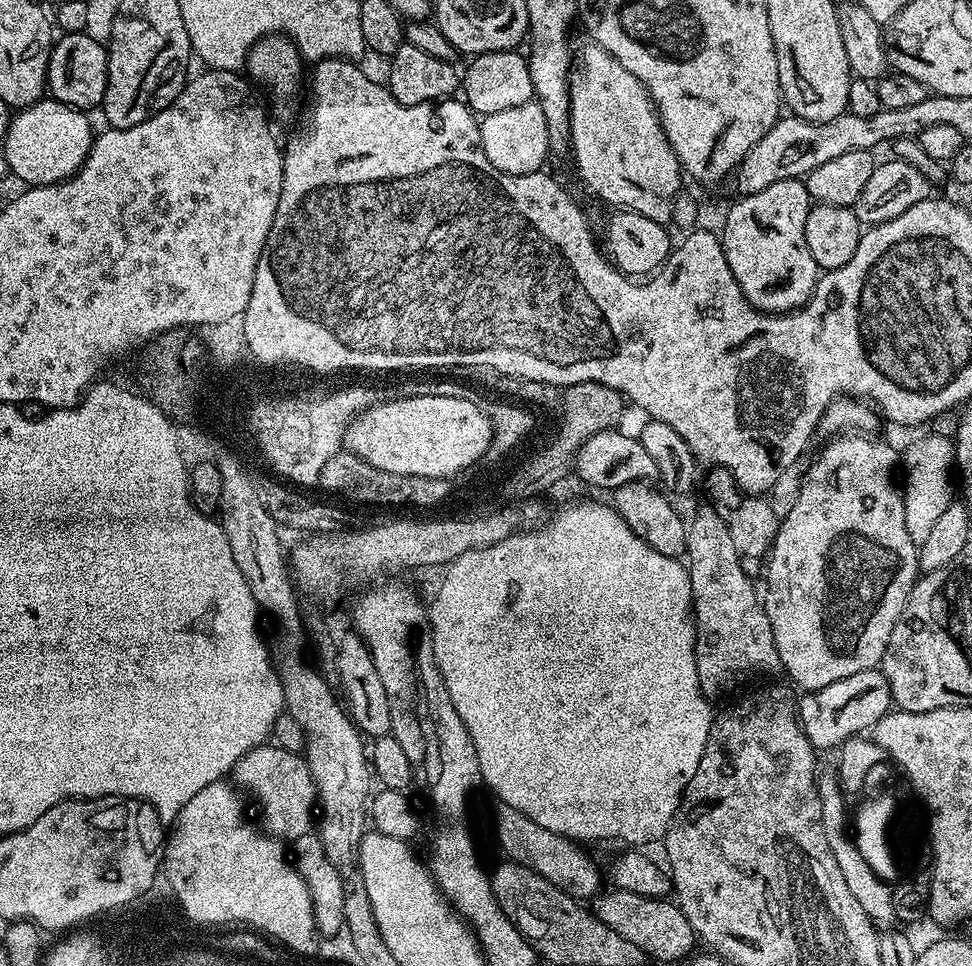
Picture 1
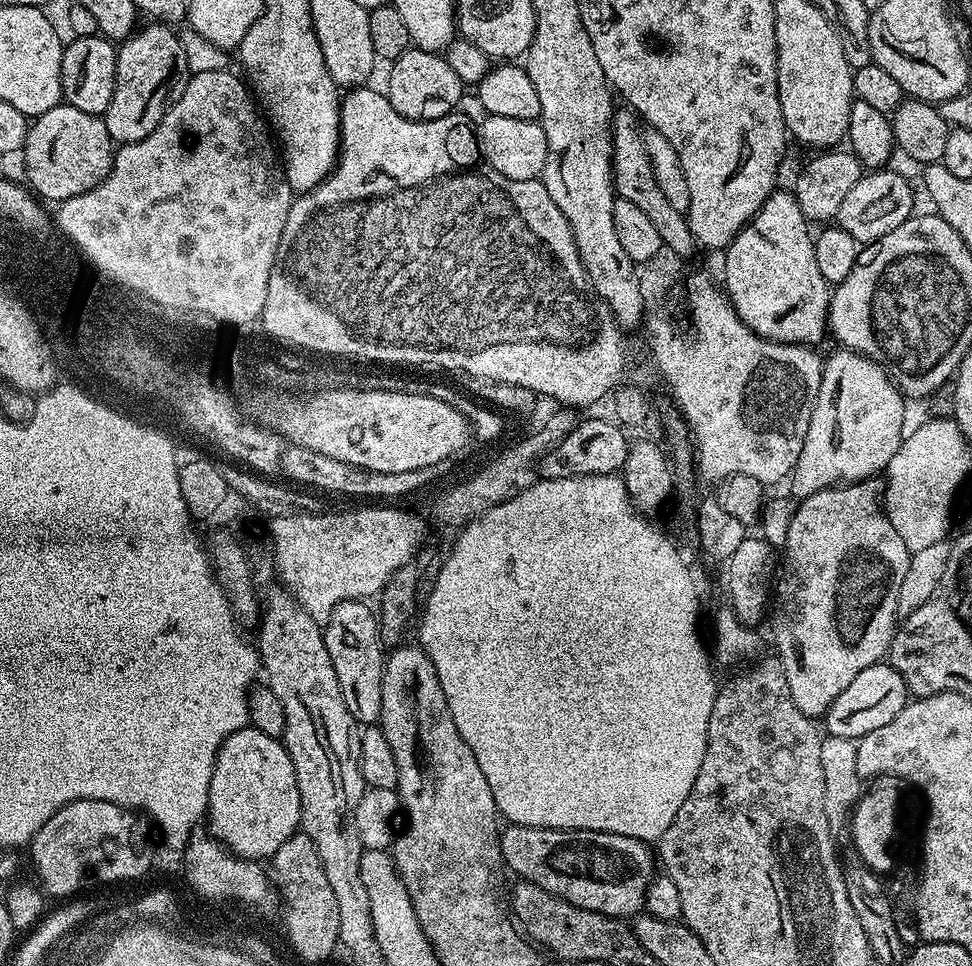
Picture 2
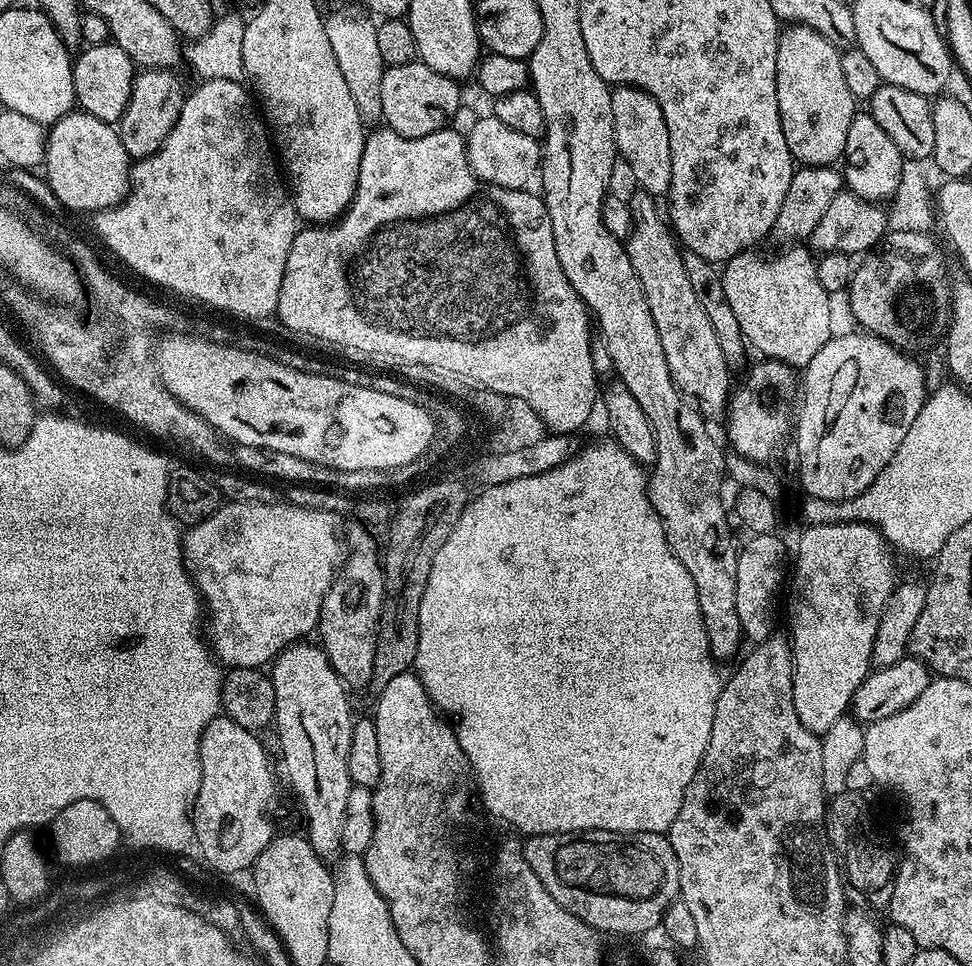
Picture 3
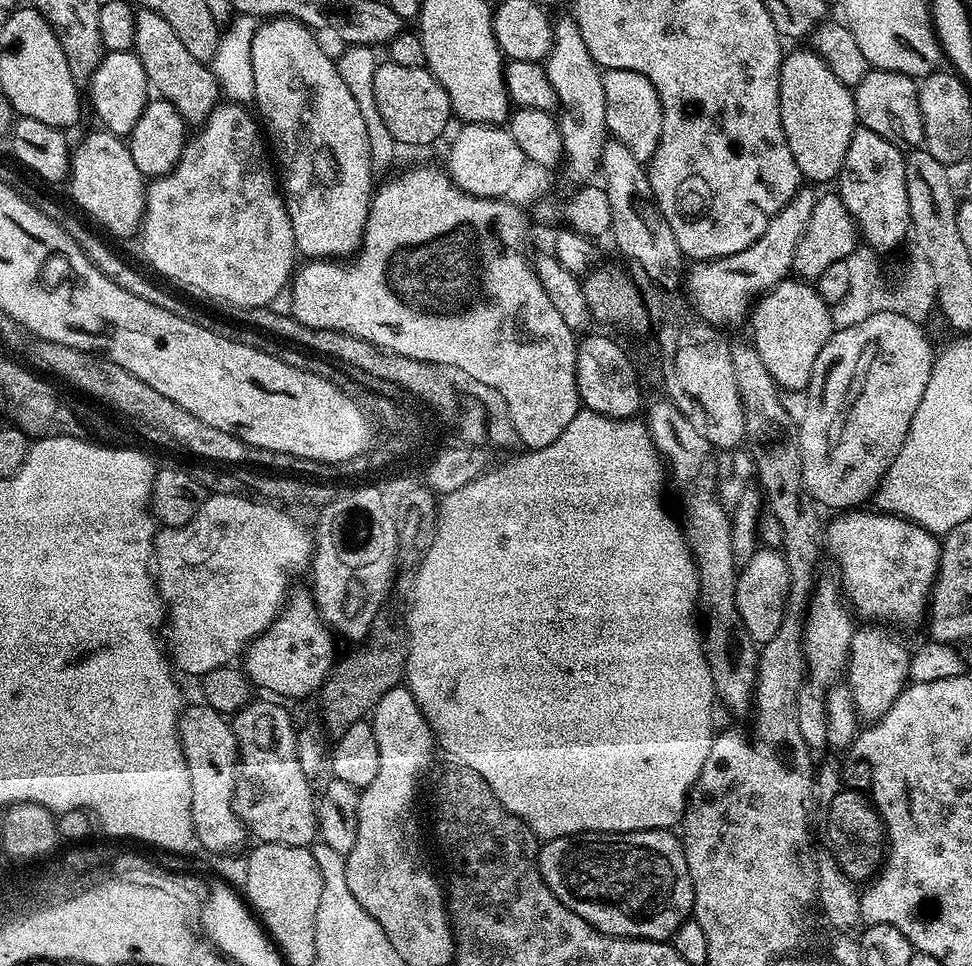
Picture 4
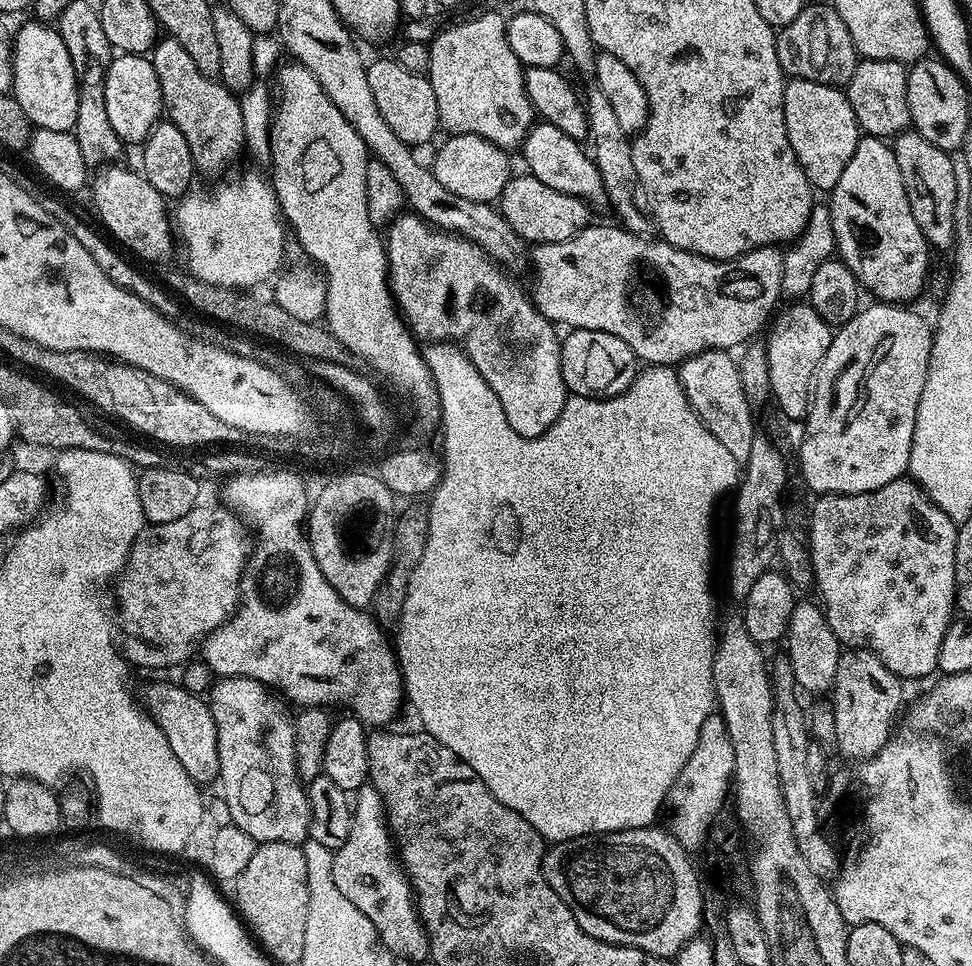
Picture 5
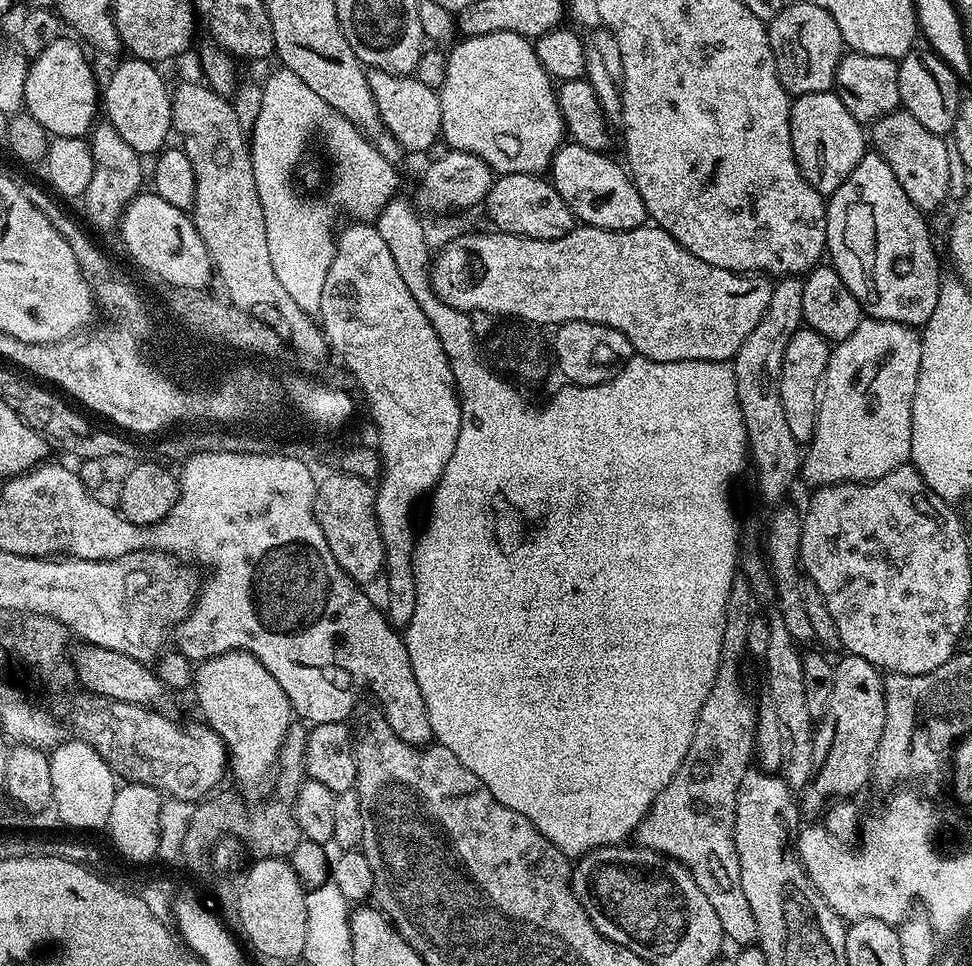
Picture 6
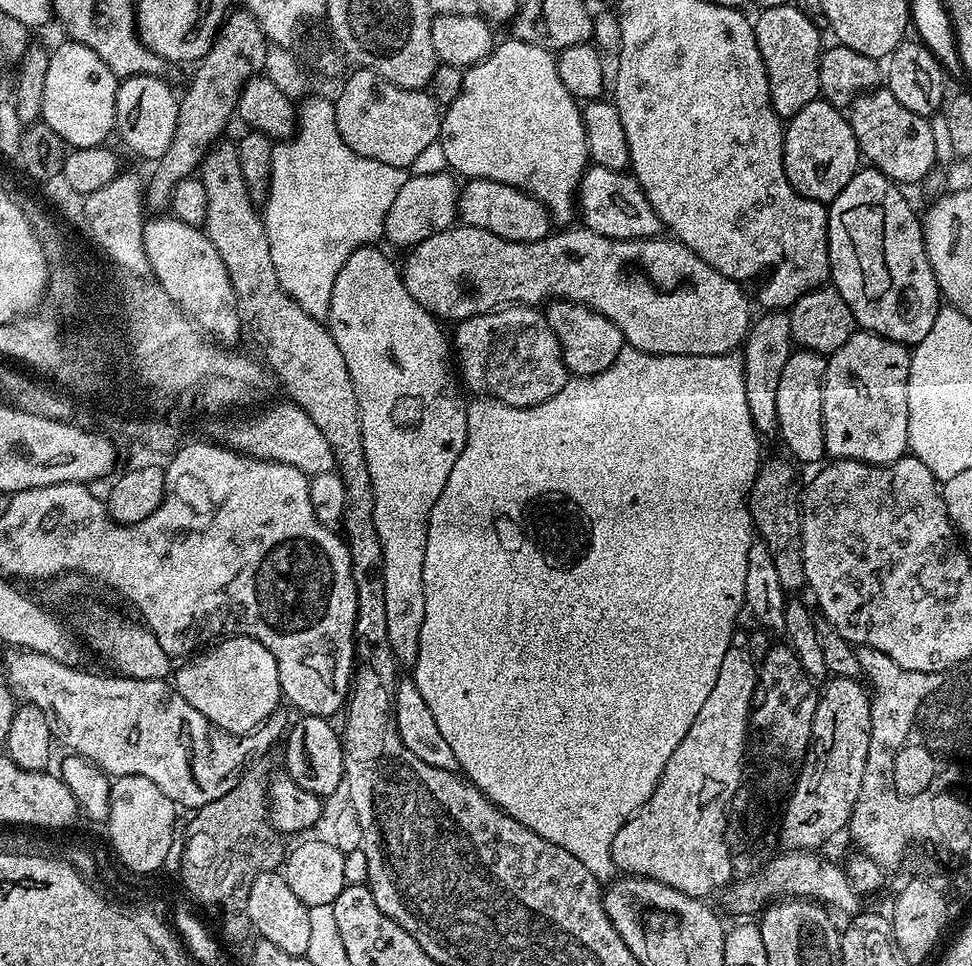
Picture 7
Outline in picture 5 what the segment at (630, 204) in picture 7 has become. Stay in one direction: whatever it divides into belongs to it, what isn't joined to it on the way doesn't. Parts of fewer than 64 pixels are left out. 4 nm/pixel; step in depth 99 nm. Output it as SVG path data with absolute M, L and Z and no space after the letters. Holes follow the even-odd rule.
M536 122L523 142L522 153L524 152L524 160L528 163L527 171L534 178L538 178L538 182L546 182L550 190L576 196L592 206L600 203L603 205L606 195L600 172L591 155L580 148L583 148L581 141L570 138L570 134L562 134L558 126Z

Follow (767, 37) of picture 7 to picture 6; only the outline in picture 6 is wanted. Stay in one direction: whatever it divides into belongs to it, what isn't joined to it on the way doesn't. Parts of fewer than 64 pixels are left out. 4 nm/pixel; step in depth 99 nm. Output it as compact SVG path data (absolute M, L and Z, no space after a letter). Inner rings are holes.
M790 2L773 20L767 21L766 27L778 78L789 97L833 91L836 71L841 58L846 55L846 45L838 30L838 22L834 22L823 3Z

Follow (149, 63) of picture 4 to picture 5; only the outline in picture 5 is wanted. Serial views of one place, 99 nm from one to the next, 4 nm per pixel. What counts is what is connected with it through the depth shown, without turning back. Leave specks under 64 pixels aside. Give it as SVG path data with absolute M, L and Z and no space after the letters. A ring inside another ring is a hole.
M157 39L150 59L154 74L158 74L158 86L162 86L164 112L167 119L174 126L178 126L178 130L182 130L182 138L186 138L186 146L190 146L190 154L197 169L201 173L227 173L227 168L239 158L240 148L242 152L246 144L240 100L219 79L202 74L202 70L194 66L194 58L186 54L186 50L177 40Z

